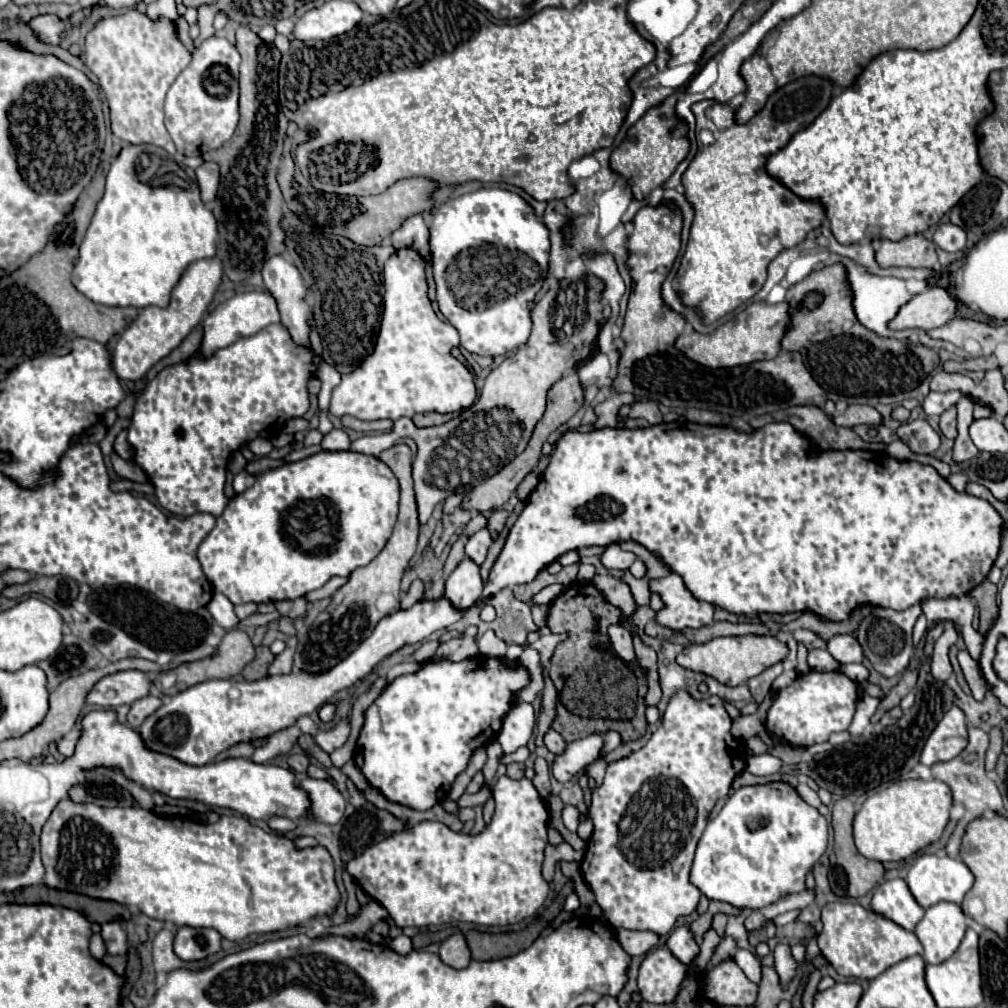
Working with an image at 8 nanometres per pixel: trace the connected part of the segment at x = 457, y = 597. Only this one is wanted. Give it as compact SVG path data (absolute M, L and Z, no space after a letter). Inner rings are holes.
M463 558L461 564L447 578L445 598L453 602L455 608L471 608L483 592L483 580L479 576L479 566L471 558Z

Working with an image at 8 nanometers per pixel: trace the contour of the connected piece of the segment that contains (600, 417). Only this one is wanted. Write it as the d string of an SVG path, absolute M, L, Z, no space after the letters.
M611 396L605 402L597 404L595 406L595 414L597 414L595 428L605 428L605 426L615 428L617 426L617 410L619 410L619 406L621 406L621 402L617 402L617 396Z

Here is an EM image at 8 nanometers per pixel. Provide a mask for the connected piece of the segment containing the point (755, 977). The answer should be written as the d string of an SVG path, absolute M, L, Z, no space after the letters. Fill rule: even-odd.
M739 948L733 960L737 962L737 966L745 972L745 976L747 976L751 982L755 982L755 984L761 982L761 962L759 962L759 958L757 958L753 952Z

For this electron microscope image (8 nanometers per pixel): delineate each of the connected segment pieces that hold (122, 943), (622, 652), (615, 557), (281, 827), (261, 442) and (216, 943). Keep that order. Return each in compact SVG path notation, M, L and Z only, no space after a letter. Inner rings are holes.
M119 922L101 924L101 936L107 948L107 954L125 954L127 952L127 934Z
M615 624L615 626L609 628L609 636L611 636L611 642L613 642L617 654L619 654L623 660L627 660L627 662L635 660L633 638L631 638L631 630L629 630L629 628L625 628L625 626L621 626L621 624Z
M619 544L607 546L607 550L603 554L603 566L607 570L627 570L635 560L637 560L637 556L633 552L621 550Z
M273 816L269 818L268 825L273 832L277 832L279 836L287 836L291 830L295 830L295 822L289 820L289 818L279 818L279 816Z
M256 438L248 444L248 448L253 452L255 457L260 458L267 456L272 450L272 443L264 438Z
M181 926L177 930L173 948L181 960L201 960L207 954L221 950L221 934L217 934L213 928Z

